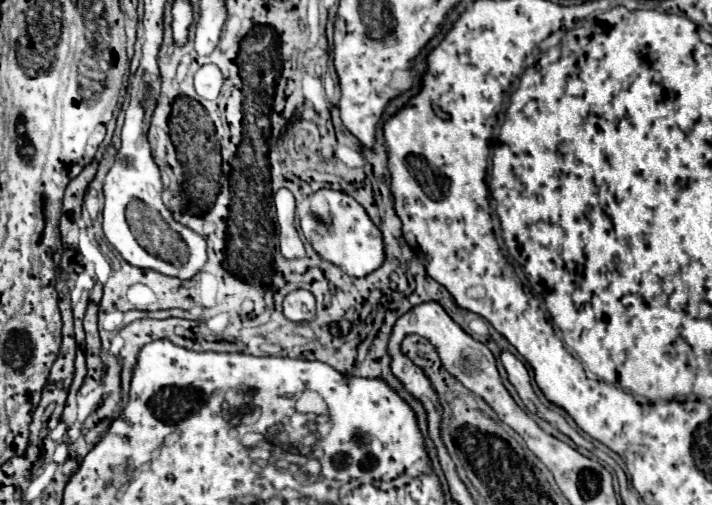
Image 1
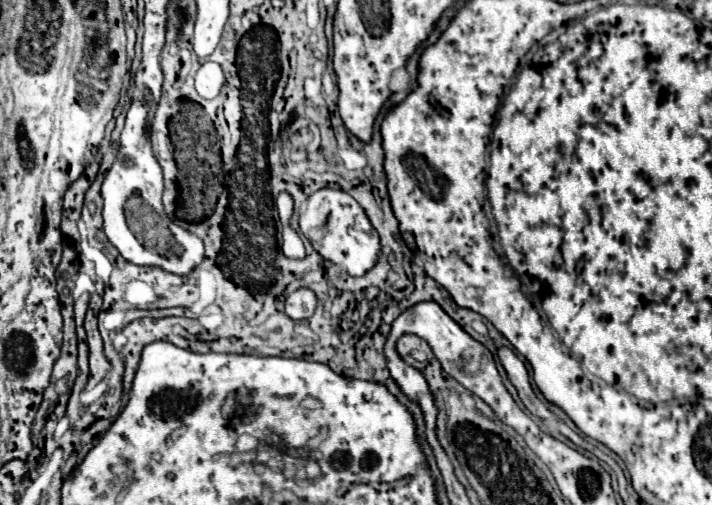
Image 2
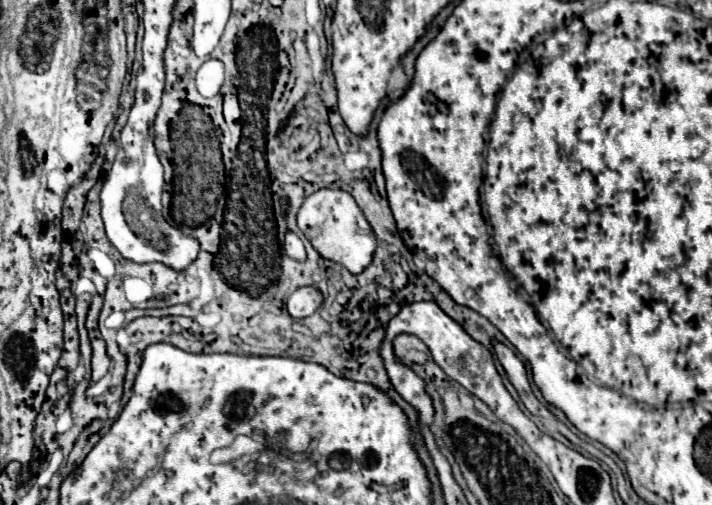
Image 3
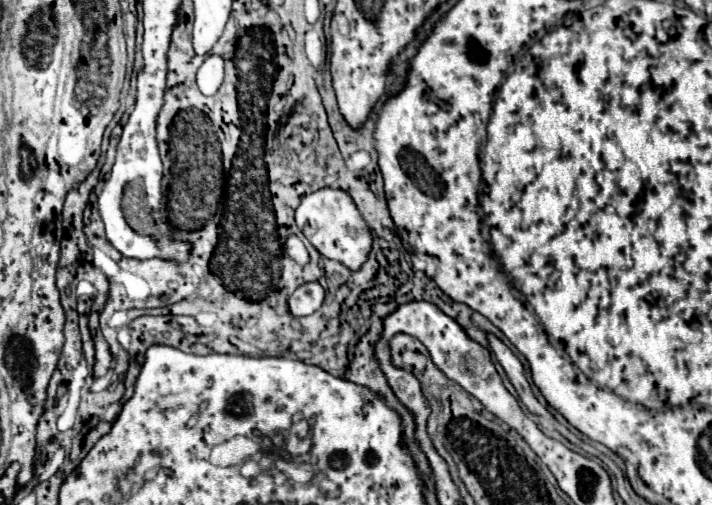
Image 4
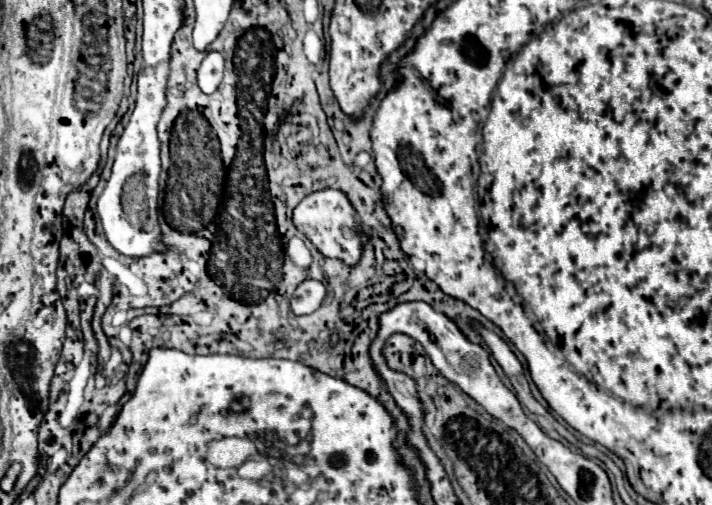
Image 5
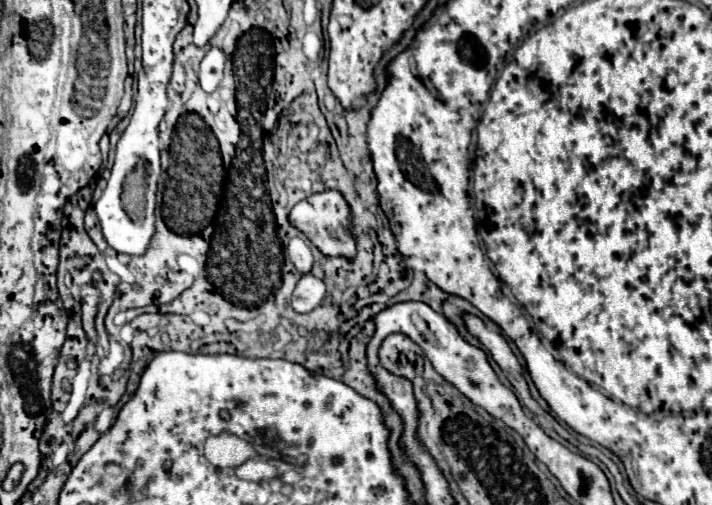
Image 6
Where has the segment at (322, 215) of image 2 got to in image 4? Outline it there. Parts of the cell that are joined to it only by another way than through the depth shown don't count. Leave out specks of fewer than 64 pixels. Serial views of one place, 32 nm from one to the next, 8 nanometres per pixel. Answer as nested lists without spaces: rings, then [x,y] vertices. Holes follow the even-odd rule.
[[[322,188],[302,200],[302,204],[296,210],[296,226],[302,230],[302,234],[312,242],[312,246],[330,260],[336,260],[350,268],[352,272],[360,270],[362,264],[368,260],[368,254],[372,250],[372,234],[368,224],[364,222],[360,210],[356,208],[350,194],[344,190],[334,188]]]

